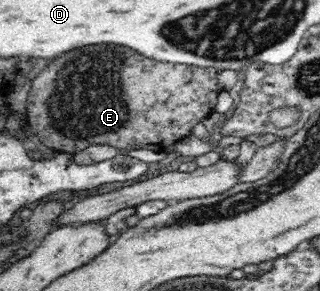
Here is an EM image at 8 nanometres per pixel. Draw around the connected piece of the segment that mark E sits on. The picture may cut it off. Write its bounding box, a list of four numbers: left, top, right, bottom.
[26,44,220,152]

